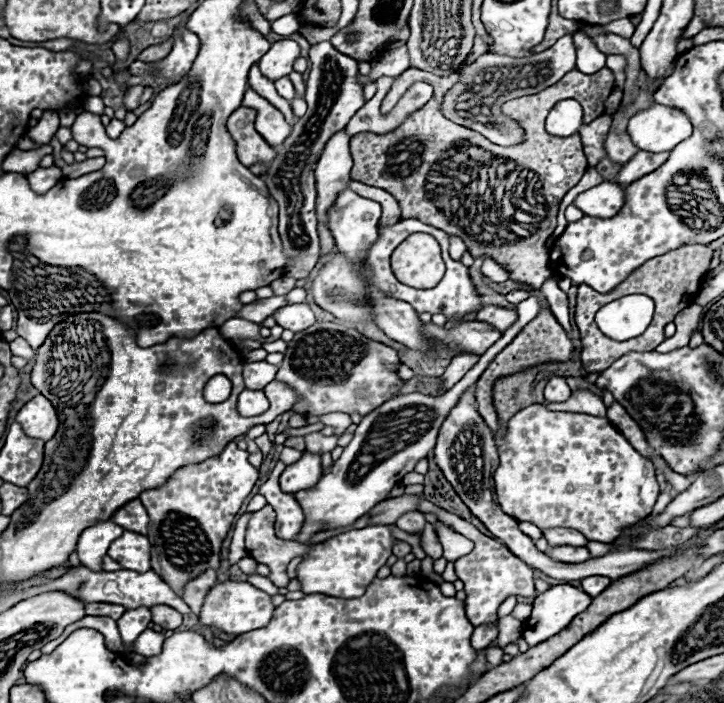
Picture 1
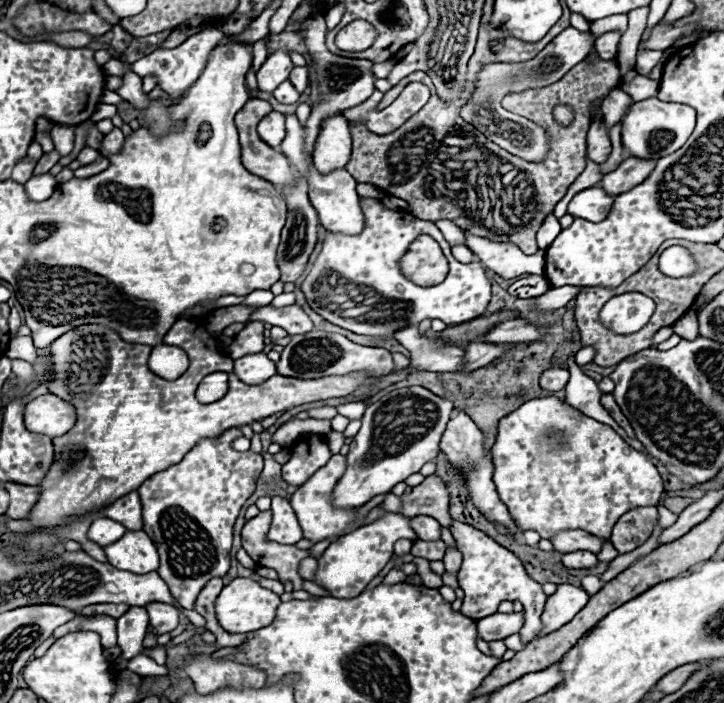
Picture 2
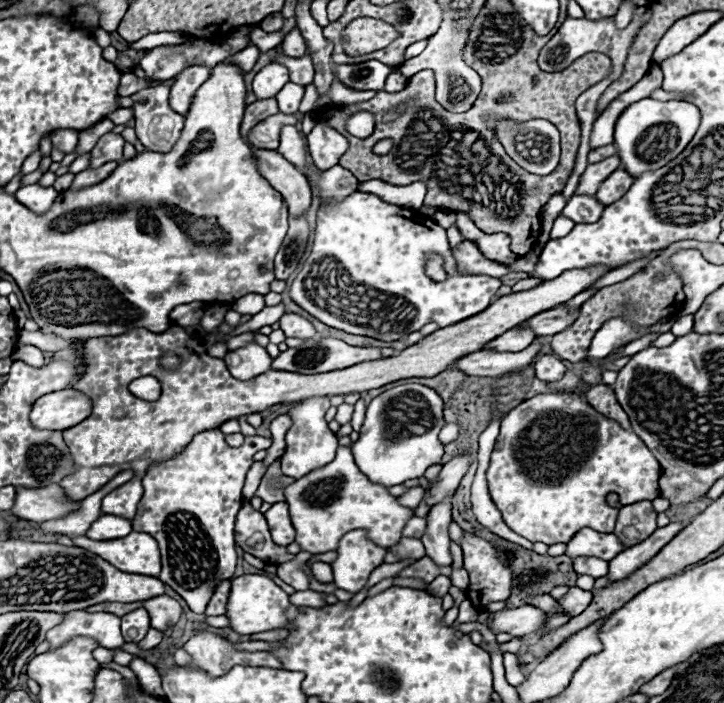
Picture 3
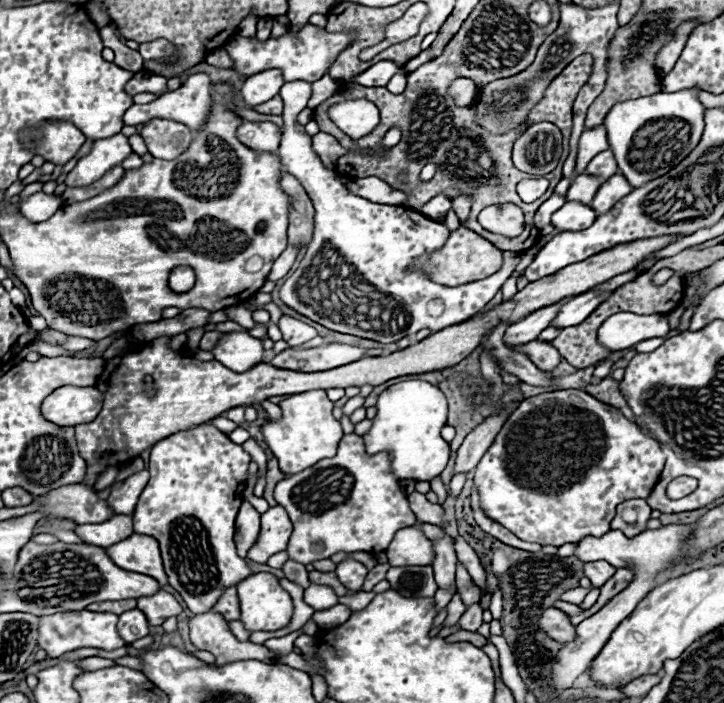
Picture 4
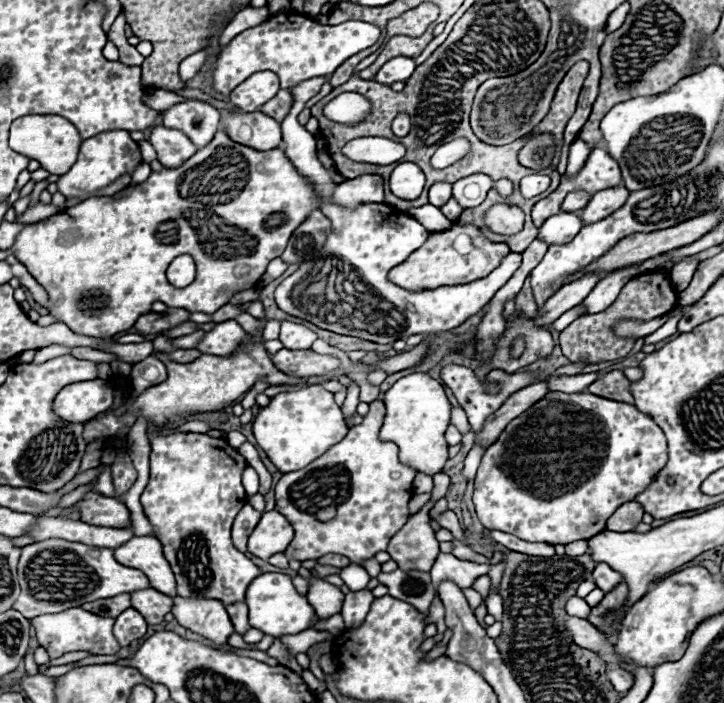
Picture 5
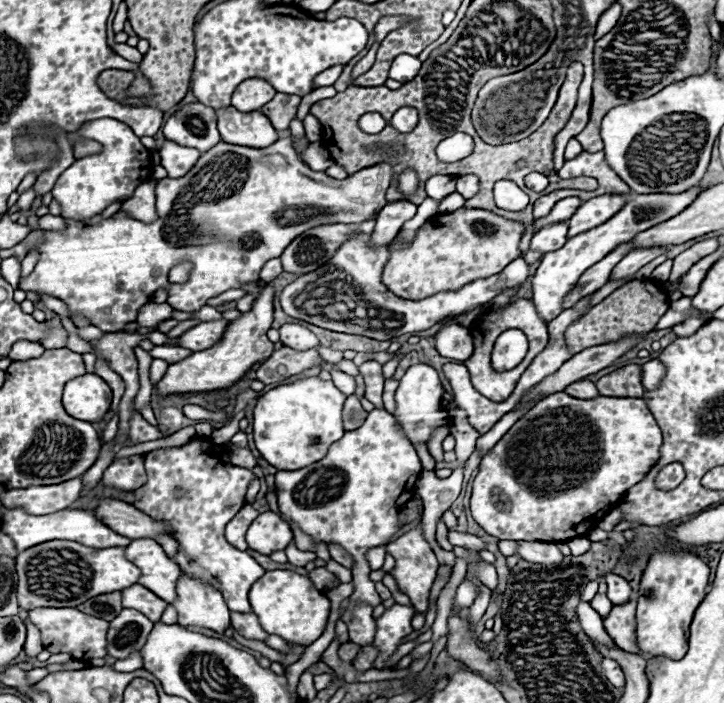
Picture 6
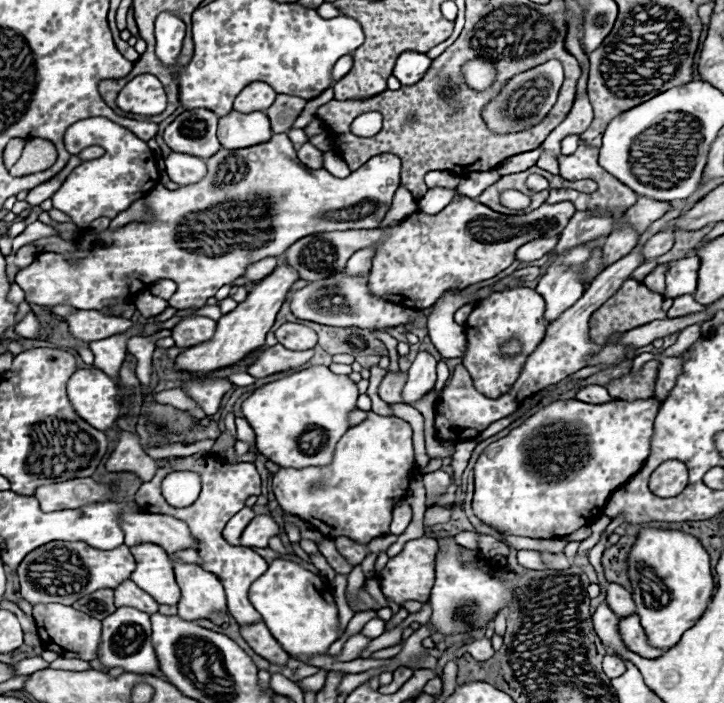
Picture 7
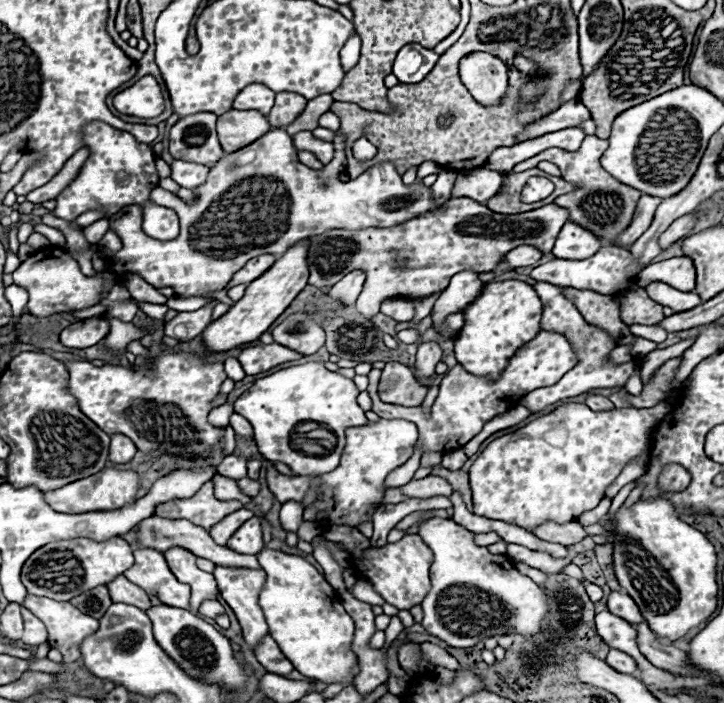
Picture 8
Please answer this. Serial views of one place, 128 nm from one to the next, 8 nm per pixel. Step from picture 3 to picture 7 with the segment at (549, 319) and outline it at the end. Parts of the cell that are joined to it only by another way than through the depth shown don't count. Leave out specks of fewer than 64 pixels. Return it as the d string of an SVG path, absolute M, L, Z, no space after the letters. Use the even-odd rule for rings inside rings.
M672 230L658 232L642 246L642 258L646 258L646 260L658 258L658 256L666 254L672 248L672 244L674 244L674 232Z

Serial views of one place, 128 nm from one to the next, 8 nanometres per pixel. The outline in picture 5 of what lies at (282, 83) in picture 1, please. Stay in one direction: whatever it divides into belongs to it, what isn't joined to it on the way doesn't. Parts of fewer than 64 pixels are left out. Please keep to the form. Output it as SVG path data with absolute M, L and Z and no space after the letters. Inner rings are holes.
M324 76L310 78L290 90L294 102L288 116L282 120L282 150L298 174L302 174L314 186L314 192L320 196L320 210L326 218L330 218L332 230L320 250L320 260L304 262L276 288L278 308L324 330L350 334L378 344L392 344L412 334L436 334L460 326L470 316L480 312L492 300L492 296L512 278L522 262L522 254L510 252L490 276L464 286L440 286L434 290L426 288L412 292L388 282L388 272L404 262L418 246L422 246L422 242L426 242L432 232L426 230L416 218L388 204L362 204L354 210L346 210L344 206L332 202L330 194L336 186L332 180L332 170L326 170L318 162L314 136L302 124L298 124L298 114L304 110L304 104L320 92L320 86L324 82ZM348 296L350 300L354 298L354 306L348 302Z

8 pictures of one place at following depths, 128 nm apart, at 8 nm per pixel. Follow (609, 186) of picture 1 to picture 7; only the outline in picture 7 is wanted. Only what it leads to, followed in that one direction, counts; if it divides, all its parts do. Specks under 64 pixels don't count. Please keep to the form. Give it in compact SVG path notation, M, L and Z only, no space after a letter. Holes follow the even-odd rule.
M560 236L536 238L536 240L528 242L528 244L524 244L524 246L518 248L518 252L516 252L516 260L520 260L520 262L532 262L532 260L542 258L544 254L554 252L554 246L558 244L558 238L560 238Z

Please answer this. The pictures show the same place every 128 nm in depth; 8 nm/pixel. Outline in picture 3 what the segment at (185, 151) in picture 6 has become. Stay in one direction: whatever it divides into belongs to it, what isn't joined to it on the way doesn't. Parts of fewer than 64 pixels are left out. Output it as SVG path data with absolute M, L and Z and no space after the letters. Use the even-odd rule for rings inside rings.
M168 86L142 88L130 98L134 100L134 128L138 140L154 152L170 152L184 128L184 116L168 106Z

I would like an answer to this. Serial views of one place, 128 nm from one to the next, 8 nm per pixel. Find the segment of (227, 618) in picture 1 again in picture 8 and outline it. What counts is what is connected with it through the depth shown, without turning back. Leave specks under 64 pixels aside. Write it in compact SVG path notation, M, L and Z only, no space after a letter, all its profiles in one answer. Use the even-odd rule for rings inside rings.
M264 548L258 554L258 562L268 574L258 596L258 604L266 616L270 636L278 642L284 656L300 674L312 680L322 680L326 684L352 682L354 678L350 668L358 662L352 652L354 622L344 612L334 588L300 556Z

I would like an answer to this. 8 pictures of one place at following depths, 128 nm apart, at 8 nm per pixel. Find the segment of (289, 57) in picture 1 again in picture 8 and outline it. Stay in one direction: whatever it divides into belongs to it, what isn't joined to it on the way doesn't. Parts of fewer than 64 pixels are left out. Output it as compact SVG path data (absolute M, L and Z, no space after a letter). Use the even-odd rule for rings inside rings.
M250 84L234 100L236 110L258 110L262 114L268 114L274 106L274 92L264 84Z

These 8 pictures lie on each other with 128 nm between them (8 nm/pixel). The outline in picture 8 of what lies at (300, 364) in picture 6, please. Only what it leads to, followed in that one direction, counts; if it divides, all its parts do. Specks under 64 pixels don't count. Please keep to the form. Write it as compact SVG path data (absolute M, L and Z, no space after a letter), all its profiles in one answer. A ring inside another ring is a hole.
M260 344L260 346L252 346L252 348L244 348L242 354L238 356L242 368L246 374L260 374L266 372L278 364L284 362L292 362L292 360L300 360L302 354L298 354L296 350L290 350L282 344Z

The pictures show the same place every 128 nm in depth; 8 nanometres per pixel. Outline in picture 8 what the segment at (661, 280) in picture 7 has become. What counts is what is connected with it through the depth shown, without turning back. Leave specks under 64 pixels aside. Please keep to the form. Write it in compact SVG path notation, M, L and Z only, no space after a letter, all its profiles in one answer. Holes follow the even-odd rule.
M650 282L650 284L646 286L646 292L648 292L648 296L650 296L654 302L658 302L658 304L662 304L662 306L668 306L668 308L672 308L674 312L692 310L694 306L698 306L698 302L702 302L702 300L698 298L698 294L674 290L674 288L670 288L668 284L664 284L664 282Z

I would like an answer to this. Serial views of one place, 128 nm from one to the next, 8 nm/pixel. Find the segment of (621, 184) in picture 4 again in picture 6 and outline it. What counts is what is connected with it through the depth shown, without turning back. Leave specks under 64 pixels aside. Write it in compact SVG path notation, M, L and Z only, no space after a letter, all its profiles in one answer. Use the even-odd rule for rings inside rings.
M602 194L596 198L586 200L576 214L568 220L570 230L568 230L568 238L572 238L574 234L586 232L594 226L600 226L602 222L606 222L606 218L612 218L618 210L622 210L622 206L630 200L628 194Z

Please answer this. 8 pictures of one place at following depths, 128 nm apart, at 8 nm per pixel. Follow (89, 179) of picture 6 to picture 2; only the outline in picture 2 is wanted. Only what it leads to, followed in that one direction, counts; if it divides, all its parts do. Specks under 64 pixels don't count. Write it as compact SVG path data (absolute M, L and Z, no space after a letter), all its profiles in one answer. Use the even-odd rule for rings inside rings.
M112 128L112 132L108 132L106 136L104 136L104 142L102 142L102 148L104 148L104 152L118 152L120 148L122 148L122 144L124 144L124 134L122 134L122 130L120 128Z

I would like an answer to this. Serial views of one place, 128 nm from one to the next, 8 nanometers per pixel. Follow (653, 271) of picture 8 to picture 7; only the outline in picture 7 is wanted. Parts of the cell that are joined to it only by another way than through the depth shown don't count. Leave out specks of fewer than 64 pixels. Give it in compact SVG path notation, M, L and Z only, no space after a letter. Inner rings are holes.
M688 256L682 260L670 262L666 272L666 296L676 298L682 294L694 294L698 270L700 270L698 256Z

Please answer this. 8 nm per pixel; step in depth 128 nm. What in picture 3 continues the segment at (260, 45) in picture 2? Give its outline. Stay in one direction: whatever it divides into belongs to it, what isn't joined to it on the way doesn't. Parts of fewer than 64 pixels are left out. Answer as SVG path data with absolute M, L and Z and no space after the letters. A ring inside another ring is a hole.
M254 28L250 34L250 40L254 46L258 46L260 52L268 52L274 46L278 46L282 42L282 32L262 32L260 28Z

